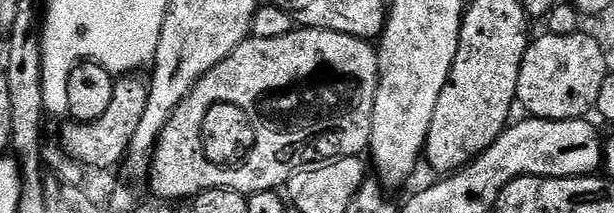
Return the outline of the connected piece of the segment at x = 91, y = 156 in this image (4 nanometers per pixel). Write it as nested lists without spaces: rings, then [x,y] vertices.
[[[121,77],[114,82],[111,93],[111,105],[107,105],[107,113],[90,123],[76,121],[66,122],[61,131],[61,143],[65,151],[77,163],[85,167],[94,167],[97,171],[105,171],[122,162],[129,153],[131,137],[135,137],[135,129],[139,129],[139,121],[143,117],[143,109],[147,109],[149,85],[141,77]]]

